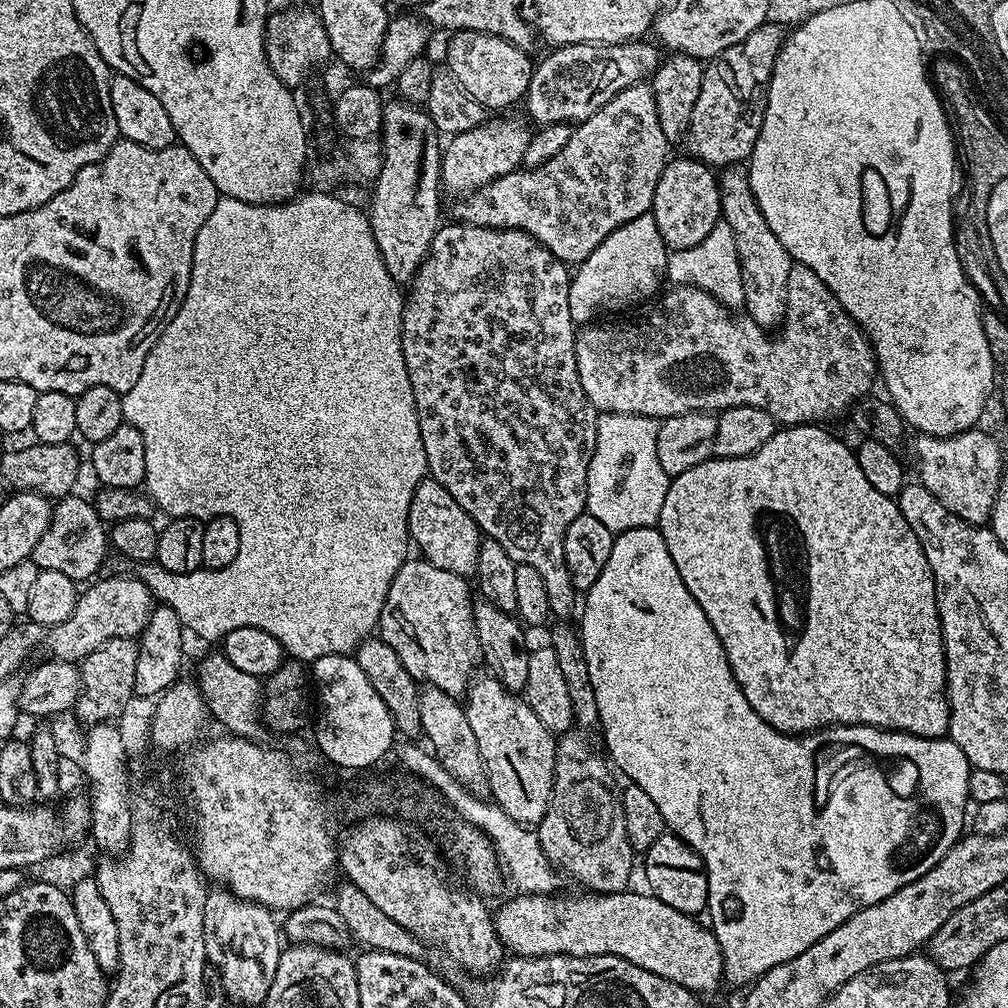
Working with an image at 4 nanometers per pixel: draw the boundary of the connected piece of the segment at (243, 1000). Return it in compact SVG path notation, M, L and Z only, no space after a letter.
M216 886L206 898L202 918L207 963L218 970L224 995L236 1004L263 1005L278 971L282 951L282 928L277 917L267 908L238 898L223 886Z

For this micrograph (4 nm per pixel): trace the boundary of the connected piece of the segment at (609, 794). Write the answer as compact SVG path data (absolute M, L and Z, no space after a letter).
M580 734L561 735L556 742L552 797L538 825L540 845L553 869L573 876L588 887L585 889L596 894L627 892L632 880L634 853L630 838L626 838L622 802L618 792L612 789L612 776L605 757L600 757L576 735Z

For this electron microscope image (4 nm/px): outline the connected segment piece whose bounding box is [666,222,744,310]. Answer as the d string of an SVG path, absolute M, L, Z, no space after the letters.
M723 222L716 224L714 230L698 246L690 246L681 252L672 252L668 258L669 281L676 286L691 286L709 292L715 300L736 310L744 303L744 291L742 290L742 270L738 258L738 246L734 246L734 230Z

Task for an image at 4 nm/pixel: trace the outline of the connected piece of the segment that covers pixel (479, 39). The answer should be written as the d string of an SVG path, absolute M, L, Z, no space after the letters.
M454 32L447 39L446 67L462 82L470 98L476 99L482 107L487 110L508 108L527 97L534 60L525 49L489 32Z

